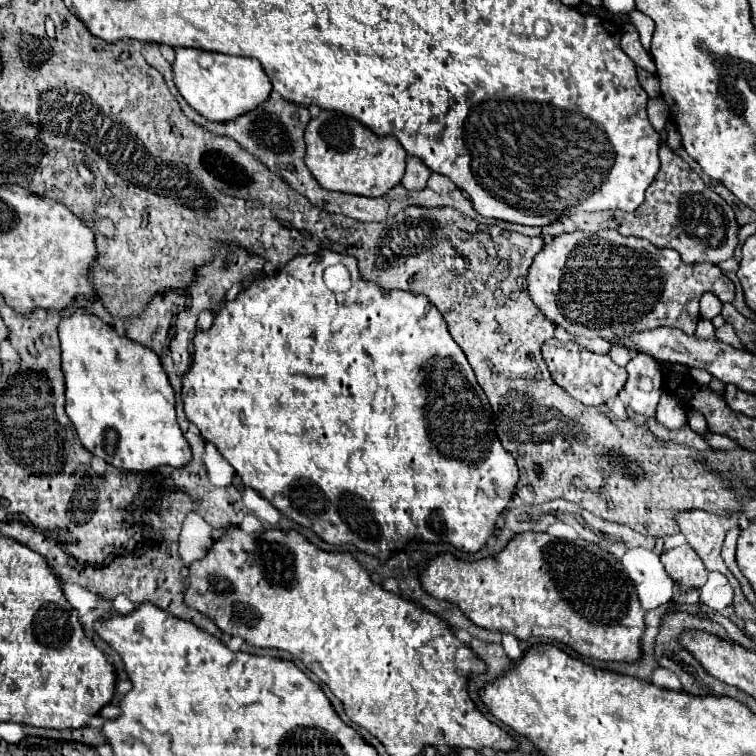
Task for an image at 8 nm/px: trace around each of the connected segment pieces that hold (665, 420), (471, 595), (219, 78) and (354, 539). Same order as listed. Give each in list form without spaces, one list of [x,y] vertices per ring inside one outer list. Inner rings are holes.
[[[668,392],[662,394],[660,404],[658,404],[658,412],[656,412],[656,420],[668,428],[668,430],[680,430],[688,424],[688,416],[686,410],[678,404],[676,398],[668,396]]]
[[[520,532],[506,546],[482,560],[460,560],[450,552],[432,556],[420,572],[422,588],[434,598],[458,604],[472,622],[498,632],[510,632],[518,640],[550,638],[576,650],[580,656],[596,660],[632,662],[640,658],[640,636],[644,632],[644,610],[630,578],[612,554],[604,554],[596,544],[582,538],[564,540],[546,532]]]
[[[186,46],[174,48],[174,56],[176,58],[172,70],[174,70],[176,88],[182,94],[182,98],[206,120],[216,120],[216,122],[232,120],[244,114],[244,110],[252,110],[252,106],[264,102],[272,92],[270,80],[256,58],[226,56]]]
[[[324,250],[306,256],[294,256],[282,270],[256,278],[256,282],[242,288],[234,300],[222,302],[214,312],[212,326],[208,330],[198,330],[192,344],[192,364],[182,374],[182,402],[186,418],[194,422],[202,438],[212,442],[234,466],[242,482],[264,496],[286,518],[298,522],[300,526],[312,528],[330,544],[354,544],[382,560],[386,560],[392,550],[400,550],[412,538],[426,542],[450,542],[458,550],[472,554],[478,552],[494,534],[496,518],[504,508],[508,508],[508,502],[514,496],[518,466],[496,436],[488,398],[482,394],[466,354],[452,340],[440,310],[424,294],[384,290],[364,280],[360,276],[356,258],[348,254]],[[328,264],[344,264],[350,270],[352,290],[332,292],[326,288],[322,276]]]

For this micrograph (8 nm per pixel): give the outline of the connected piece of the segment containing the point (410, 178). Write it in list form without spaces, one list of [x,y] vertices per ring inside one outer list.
[[[408,156],[406,160],[406,174],[402,178],[402,186],[408,190],[422,190],[426,186],[426,180],[430,176],[430,168],[414,156]]]

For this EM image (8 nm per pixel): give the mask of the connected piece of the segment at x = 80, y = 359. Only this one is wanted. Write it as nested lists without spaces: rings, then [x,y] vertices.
[[[88,310],[62,318],[58,336],[66,380],[66,414],[86,450],[116,468],[142,472],[162,464],[184,466],[192,458],[176,422],[174,390],[152,348],[120,336]]]

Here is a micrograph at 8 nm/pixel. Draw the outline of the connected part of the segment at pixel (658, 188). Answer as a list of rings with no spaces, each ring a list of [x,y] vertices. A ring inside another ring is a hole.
[[[660,146],[660,162],[662,166],[646,190],[646,200],[634,212],[578,212],[570,216],[576,222],[576,228],[592,232],[614,228],[622,236],[644,238],[656,248],[674,248],[686,264],[720,264],[722,260],[732,258],[734,248],[738,246],[738,224],[732,206],[728,206],[722,196],[708,188],[704,180],[668,146]]]

